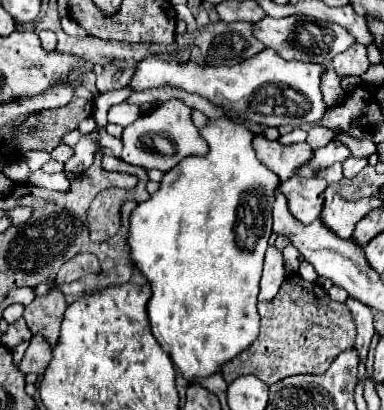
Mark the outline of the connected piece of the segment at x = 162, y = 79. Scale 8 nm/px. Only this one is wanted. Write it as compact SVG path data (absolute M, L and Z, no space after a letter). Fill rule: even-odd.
M265 49L261 53L257 53L255 57L249 57L241 63L235 65L199 65L193 61L187 63L179 63L175 59L167 61L161 59L157 55L145 57L141 61L137 61L135 65L135 73L131 77L131 83L120 90L108 91L101 93L93 102L93 119L99 127L107 125L107 111L111 105L125 101L133 91L145 91L145 89L153 89L153 87L177 87L177 89L185 89L187 93L195 93L201 95L205 99L209 99L211 103L223 107L225 111L237 115L243 121L255 121L267 127L279 127L279 125L287 125L287 123L295 123L295 125L309 125L319 121L325 111L327 105L321 103L321 91L319 91L319 77L323 73L323 65L317 63L303 63L303 61L285 61L281 59L277 53L273 53L273 49ZM263 85L287 85L287 87L295 87L295 91L299 91L301 95L307 97L307 101L311 103L311 111L303 117L273 117L273 115L261 115L261 113L253 113L253 109L249 107L249 97L253 93L257 93Z

